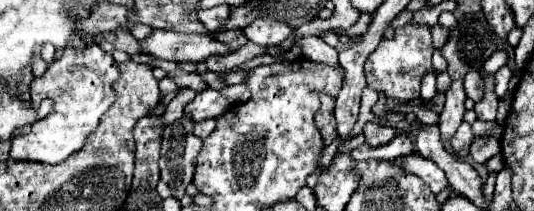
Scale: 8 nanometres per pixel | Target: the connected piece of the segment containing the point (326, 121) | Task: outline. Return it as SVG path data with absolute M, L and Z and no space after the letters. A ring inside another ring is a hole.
M325 96L325 98L321 98L321 108L319 108L319 112L315 114L315 126L317 126L319 132L321 132L323 146L329 146L329 144L337 138L333 106L335 106L335 100L329 98L329 96Z

